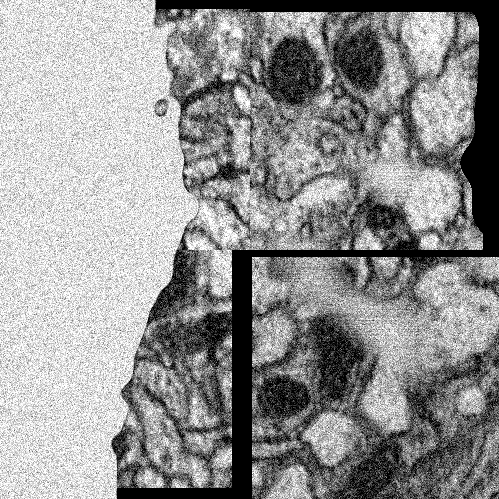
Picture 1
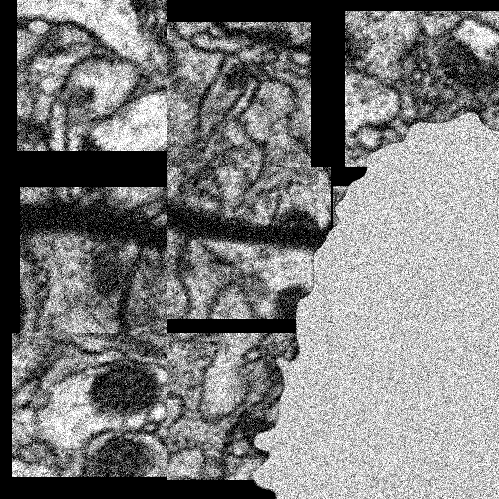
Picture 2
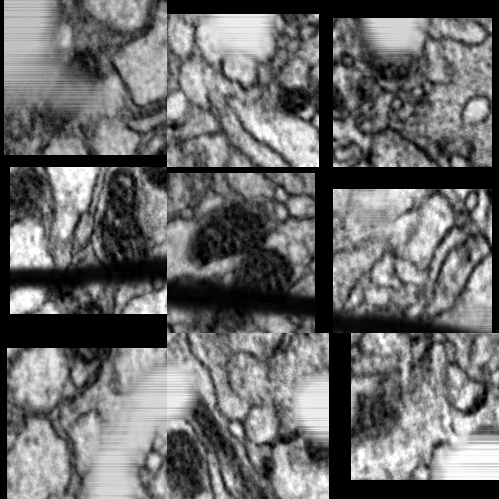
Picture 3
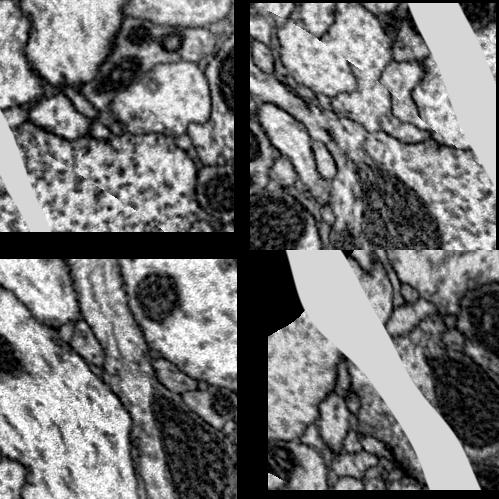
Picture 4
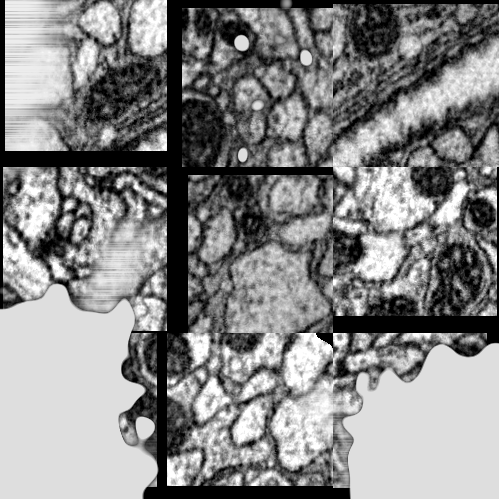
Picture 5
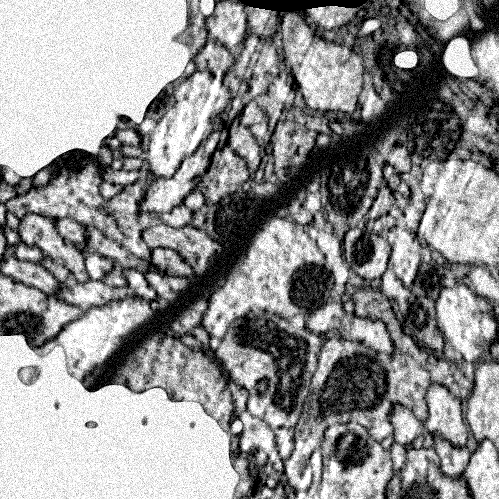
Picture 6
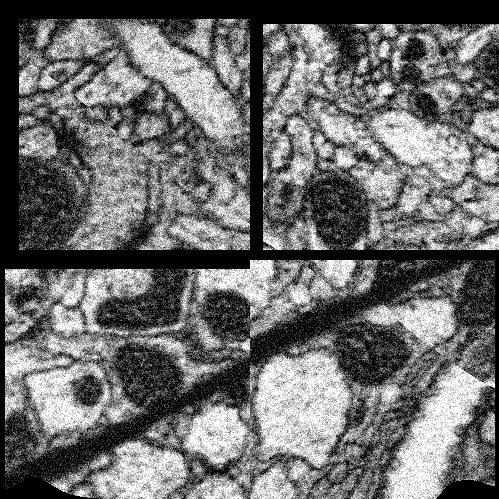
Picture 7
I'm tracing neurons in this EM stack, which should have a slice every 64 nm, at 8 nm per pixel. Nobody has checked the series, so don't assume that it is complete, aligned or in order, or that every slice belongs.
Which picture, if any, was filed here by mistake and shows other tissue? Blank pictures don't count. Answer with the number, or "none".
4

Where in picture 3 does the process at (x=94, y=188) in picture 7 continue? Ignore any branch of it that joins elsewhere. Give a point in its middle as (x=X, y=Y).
(x=291, y=380)

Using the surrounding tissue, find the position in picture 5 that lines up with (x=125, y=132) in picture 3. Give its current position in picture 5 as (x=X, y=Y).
(x=88, y=30)

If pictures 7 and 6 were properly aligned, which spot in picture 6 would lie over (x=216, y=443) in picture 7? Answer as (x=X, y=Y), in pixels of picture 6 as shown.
(x=469, y=322)

